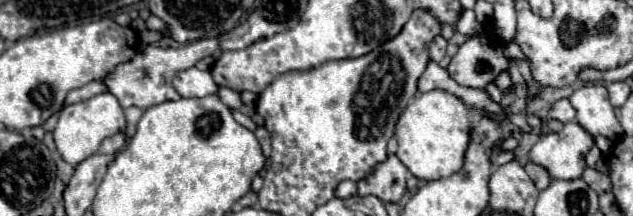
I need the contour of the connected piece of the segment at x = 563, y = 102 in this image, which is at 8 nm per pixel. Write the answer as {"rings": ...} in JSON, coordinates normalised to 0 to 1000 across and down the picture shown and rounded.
{"rings":[[[886,454],[874,481],[874,500],[864,528],[864,556],[883,556],[883,565],[905,565],[908,556],[908,500],[902,491],[899,454]]]}

